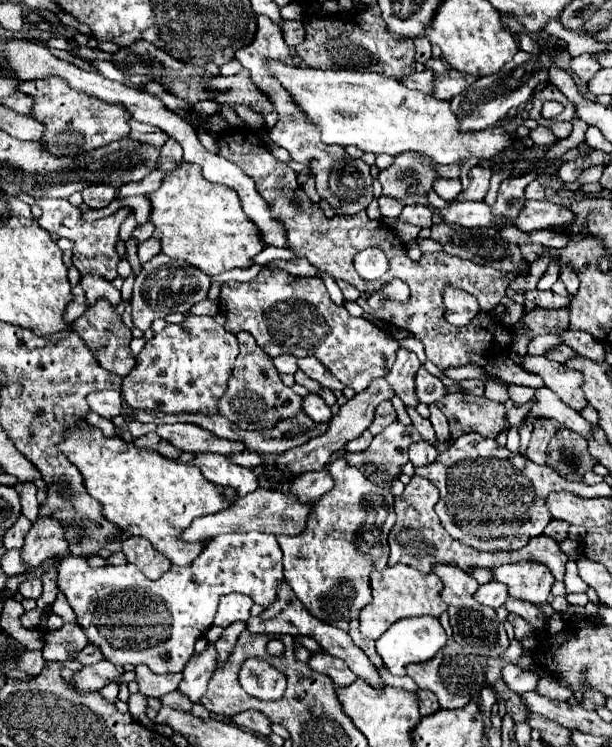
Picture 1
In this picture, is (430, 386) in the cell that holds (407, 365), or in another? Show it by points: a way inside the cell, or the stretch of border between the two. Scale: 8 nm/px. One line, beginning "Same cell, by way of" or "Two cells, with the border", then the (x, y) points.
Two cells, with the border (421, 366), (418, 369), (415, 378), (417, 396), (421, 402)

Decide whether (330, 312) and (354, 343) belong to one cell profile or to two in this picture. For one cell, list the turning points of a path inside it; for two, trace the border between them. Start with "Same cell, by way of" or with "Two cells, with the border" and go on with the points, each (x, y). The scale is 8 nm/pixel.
Same cell, by way of (350, 342)

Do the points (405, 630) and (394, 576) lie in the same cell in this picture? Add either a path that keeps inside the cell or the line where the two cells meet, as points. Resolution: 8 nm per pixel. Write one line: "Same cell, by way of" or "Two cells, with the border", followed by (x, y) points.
Two cells, with the border (375, 642), (390, 628), (390, 625), (397, 624), (398, 621), (409, 619), (410, 617), (415, 616), (432, 616), (438, 618)

